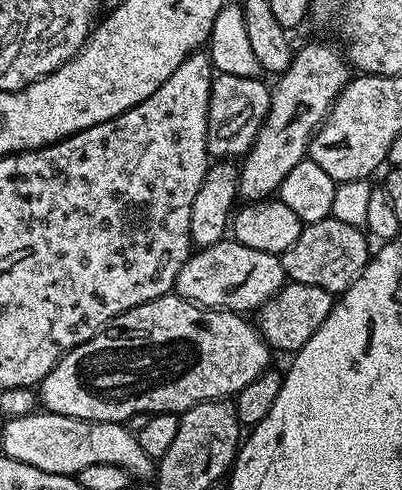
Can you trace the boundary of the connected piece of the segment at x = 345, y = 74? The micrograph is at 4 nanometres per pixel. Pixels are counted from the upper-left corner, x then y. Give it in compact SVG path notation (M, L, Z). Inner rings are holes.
M310 42L307 46L298 46L294 51L294 58L290 61L290 66L277 75L270 92L270 108L266 113L264 124L260 128L257 140L252 144L252 148L240 162L238 171L238 192L247 203L255 203L259 200L269 199L277 191L278 186L300 164L308 154L310 149L310 139L322 125L330 109L334 107L334 100L340 96L340 92L352 77L351 67L348 65L343 51L334 46L329 46L326 42Z

